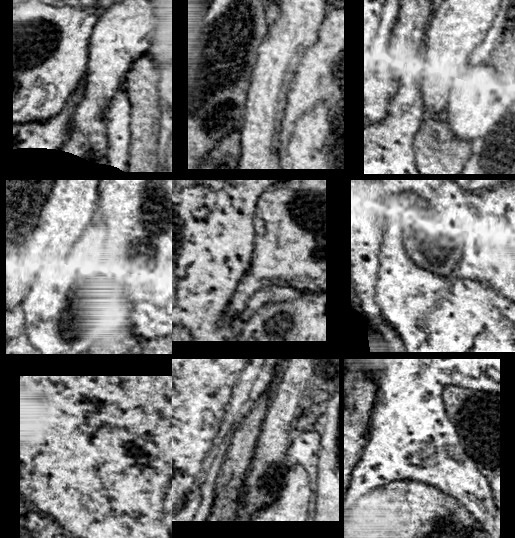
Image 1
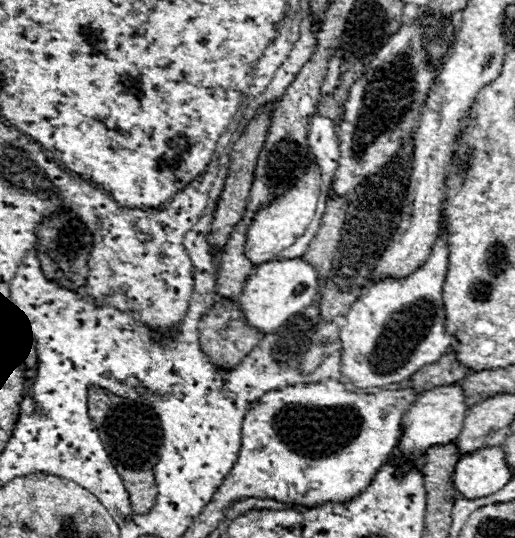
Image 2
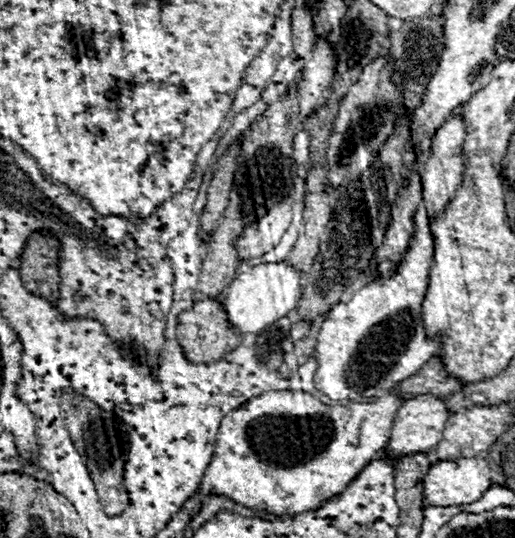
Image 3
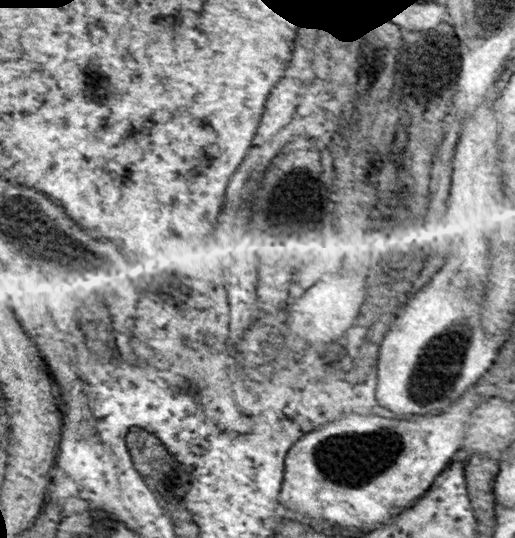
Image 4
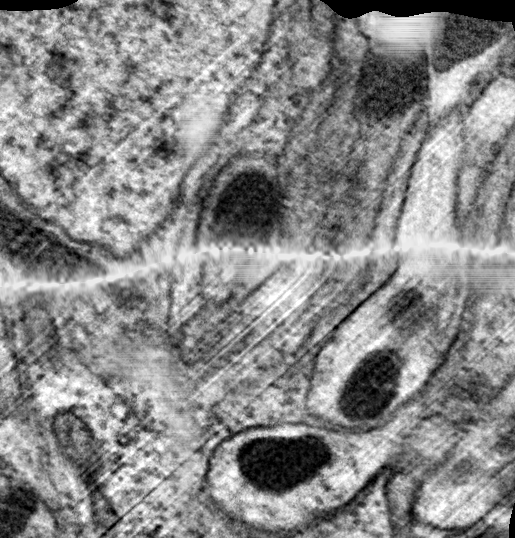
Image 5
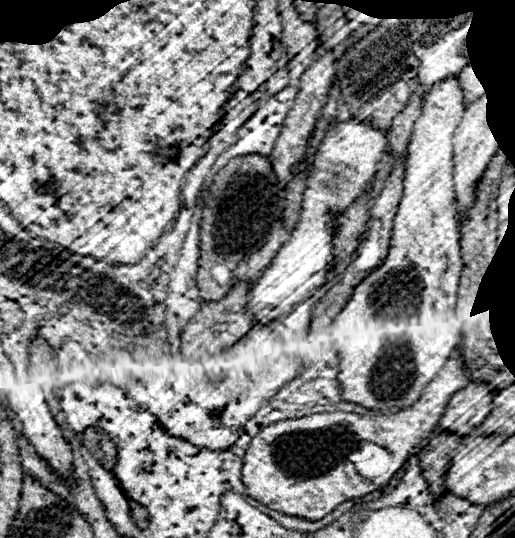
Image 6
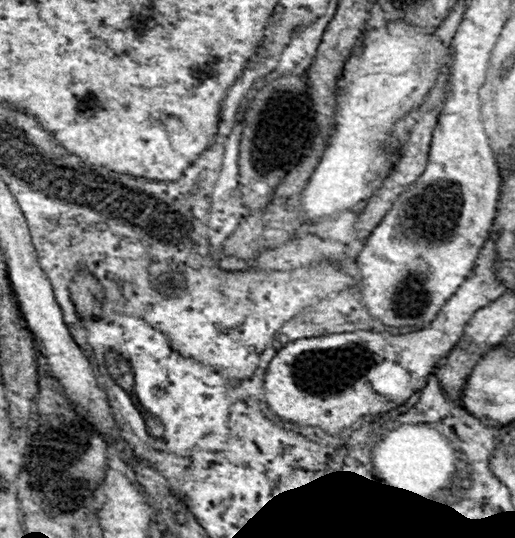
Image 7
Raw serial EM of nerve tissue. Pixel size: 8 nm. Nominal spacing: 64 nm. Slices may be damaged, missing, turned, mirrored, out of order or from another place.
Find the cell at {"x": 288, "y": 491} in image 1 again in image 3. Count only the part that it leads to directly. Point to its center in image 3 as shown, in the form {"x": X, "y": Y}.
{"x": 258, "y": 238}

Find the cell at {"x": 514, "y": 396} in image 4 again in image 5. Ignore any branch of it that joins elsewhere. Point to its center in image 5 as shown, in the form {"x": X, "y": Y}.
{"x": 457, "y": 394}

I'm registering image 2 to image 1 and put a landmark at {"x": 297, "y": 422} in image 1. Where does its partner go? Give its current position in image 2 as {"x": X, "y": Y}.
{"x": 317, "y": 101}

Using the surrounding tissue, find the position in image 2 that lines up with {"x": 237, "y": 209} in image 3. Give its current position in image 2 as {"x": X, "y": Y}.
{"x": 257, "y": 200}

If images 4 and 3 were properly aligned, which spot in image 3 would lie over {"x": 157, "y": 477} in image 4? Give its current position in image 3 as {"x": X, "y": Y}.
{"x": 88, "y": 441}

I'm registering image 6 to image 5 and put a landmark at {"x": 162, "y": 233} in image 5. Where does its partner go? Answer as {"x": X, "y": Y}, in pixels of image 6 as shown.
{"x": 166, "y": 236}

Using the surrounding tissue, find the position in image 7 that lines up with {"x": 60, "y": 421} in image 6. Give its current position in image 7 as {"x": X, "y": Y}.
{"x": 78, "y": 341}

